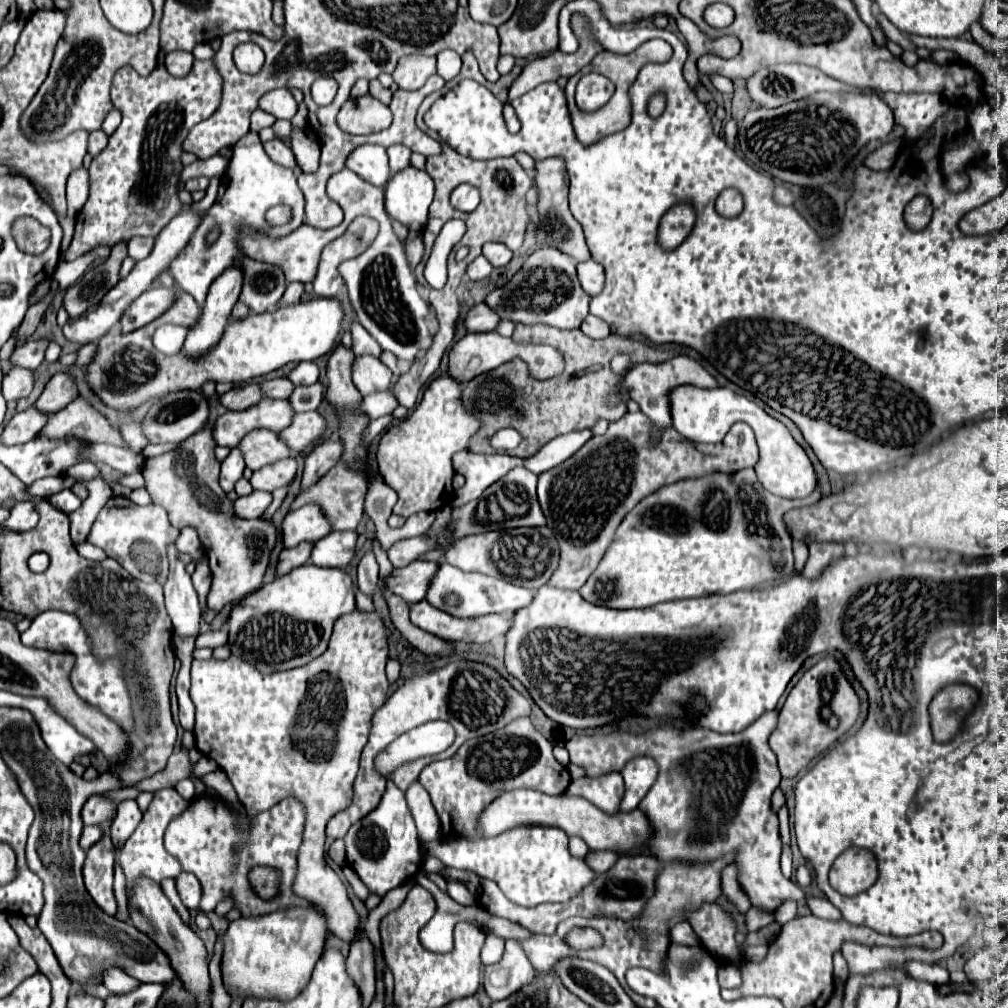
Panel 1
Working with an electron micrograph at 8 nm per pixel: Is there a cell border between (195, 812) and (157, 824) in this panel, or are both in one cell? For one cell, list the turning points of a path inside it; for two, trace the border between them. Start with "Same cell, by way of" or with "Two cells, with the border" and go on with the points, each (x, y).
Two cells, with the border (182, 871), (179, 862), (165, 850), (164, 835), (171, 820), (183, 812), (188, 806), (188, 801)

